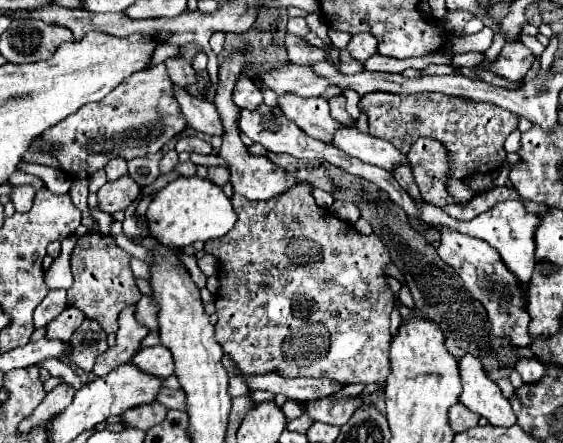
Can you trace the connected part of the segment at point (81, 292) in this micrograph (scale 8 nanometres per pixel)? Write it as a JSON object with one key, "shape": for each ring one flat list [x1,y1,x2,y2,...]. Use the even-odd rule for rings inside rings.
{"shape":[[89,232,81,236,71,254,71,270,75,284,67,290,67,304,79,308,89,320,99,322,99,326,111,334,117,332,117,316,125,306,137,304,141,292,135,286,135,276,129,268,129,254,121,250,111,236,99,232]]}

